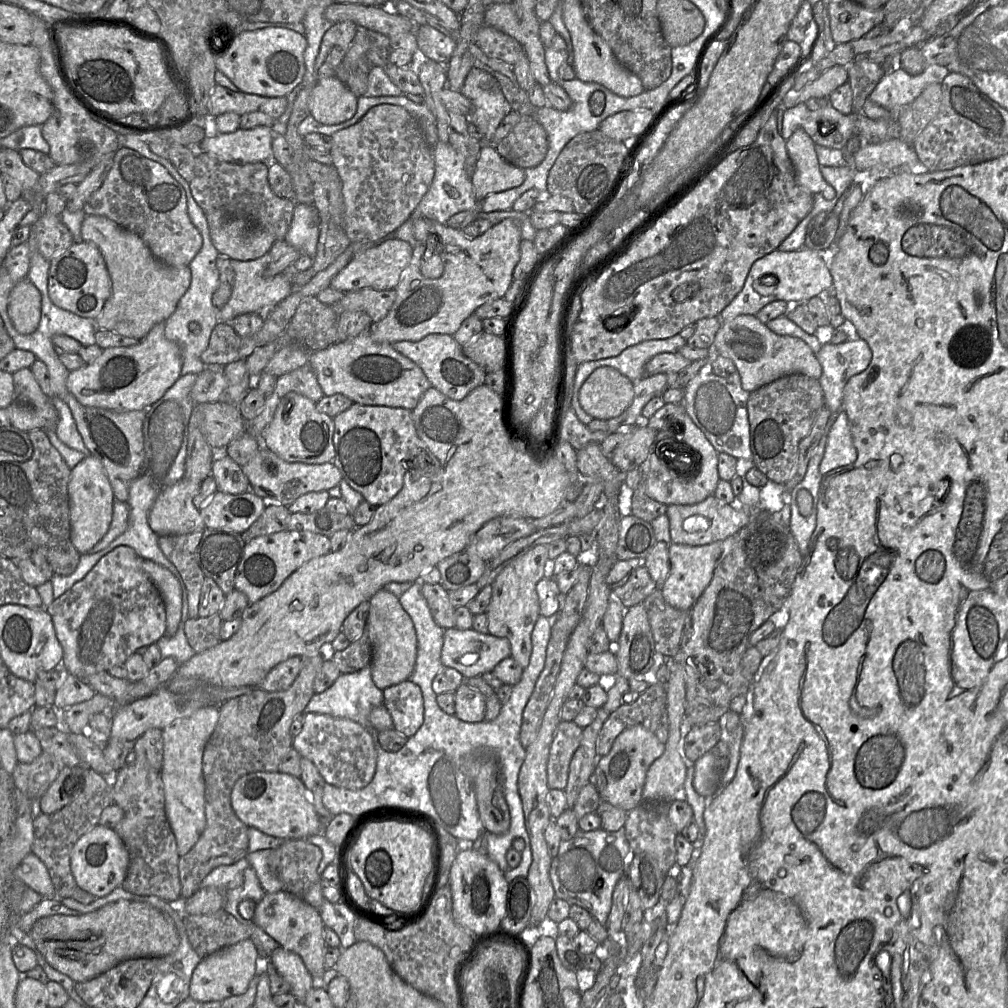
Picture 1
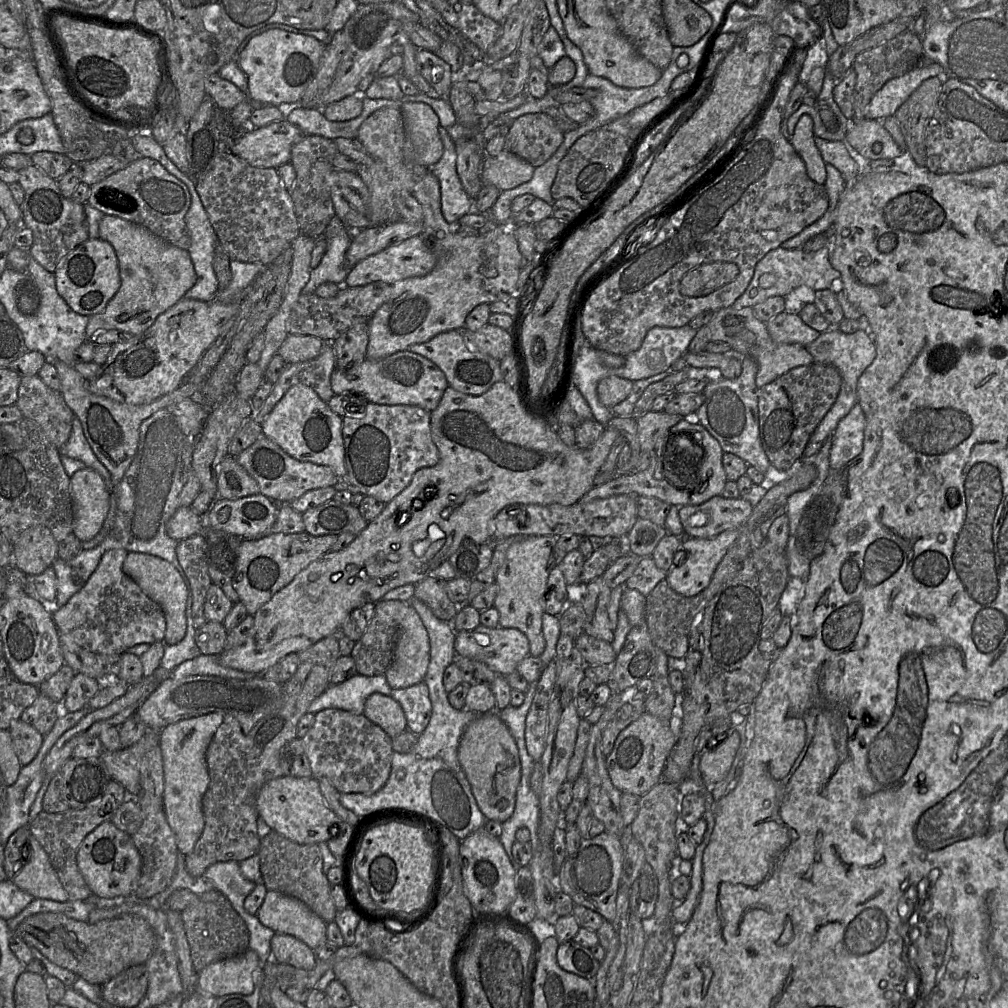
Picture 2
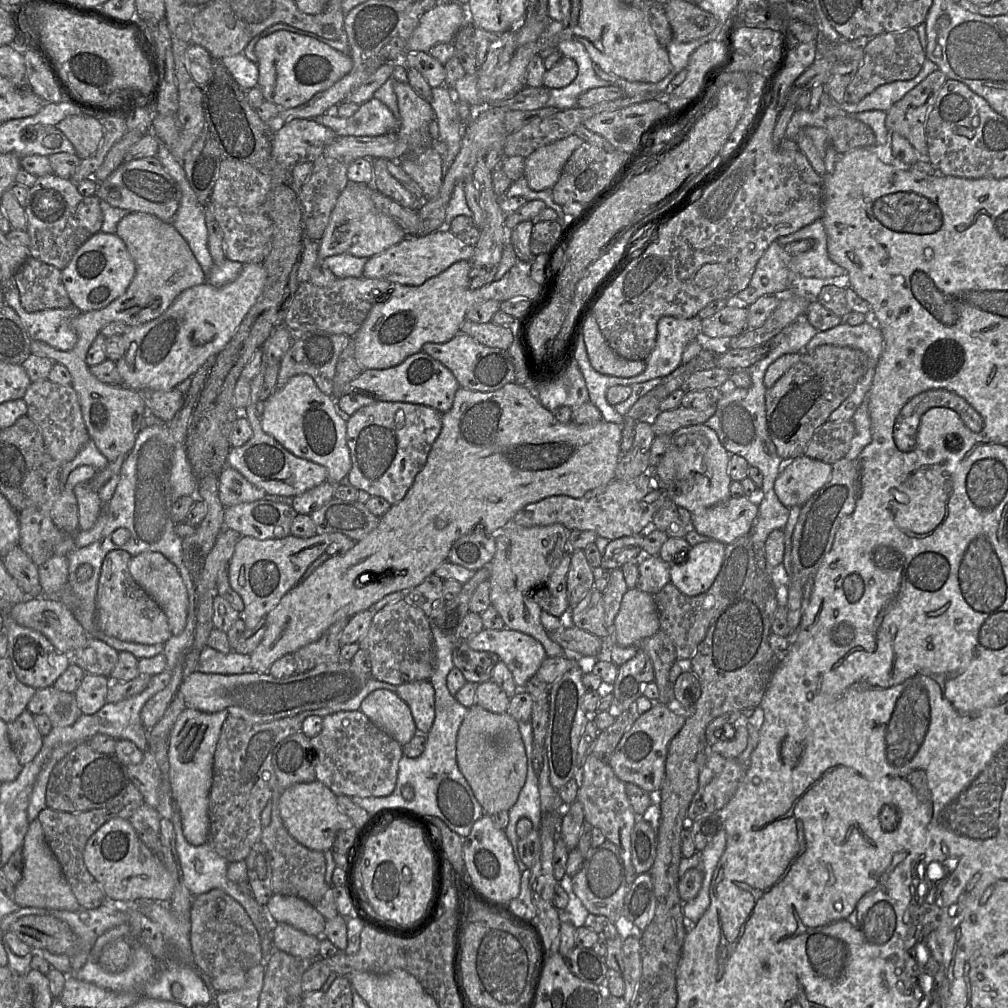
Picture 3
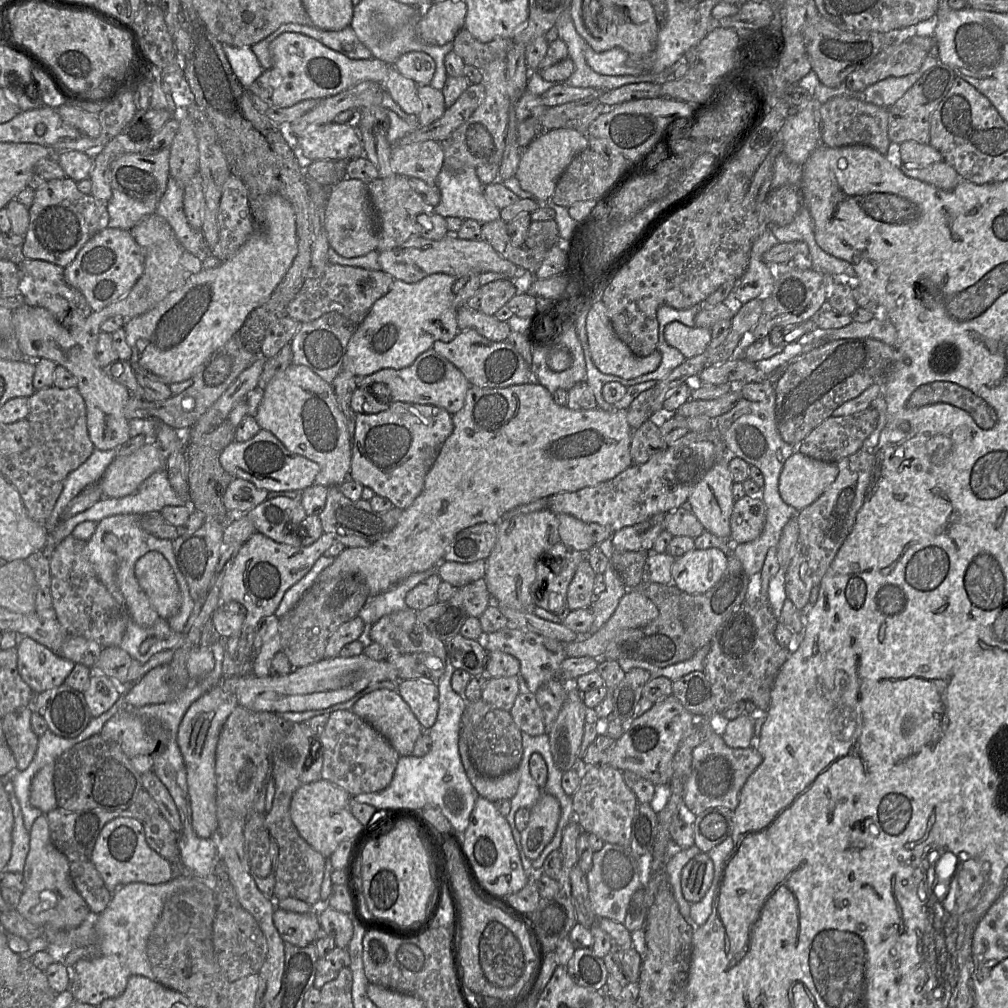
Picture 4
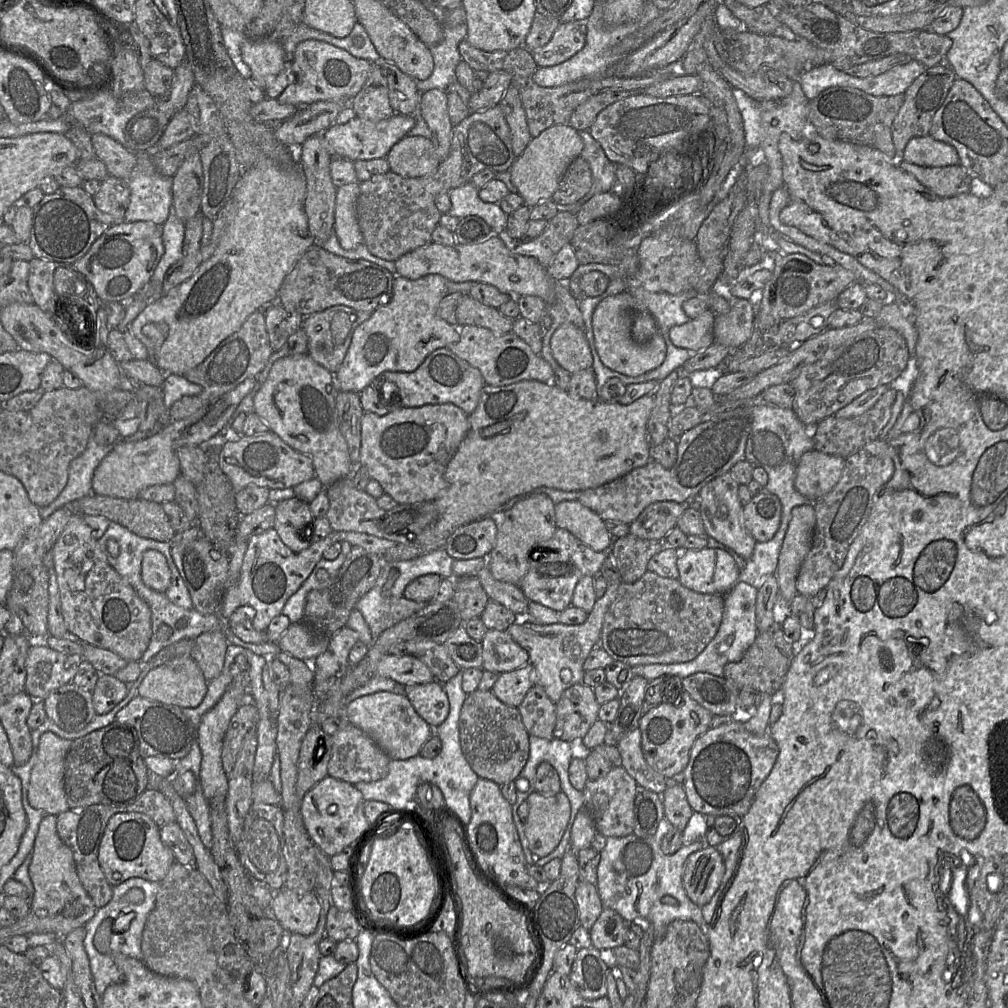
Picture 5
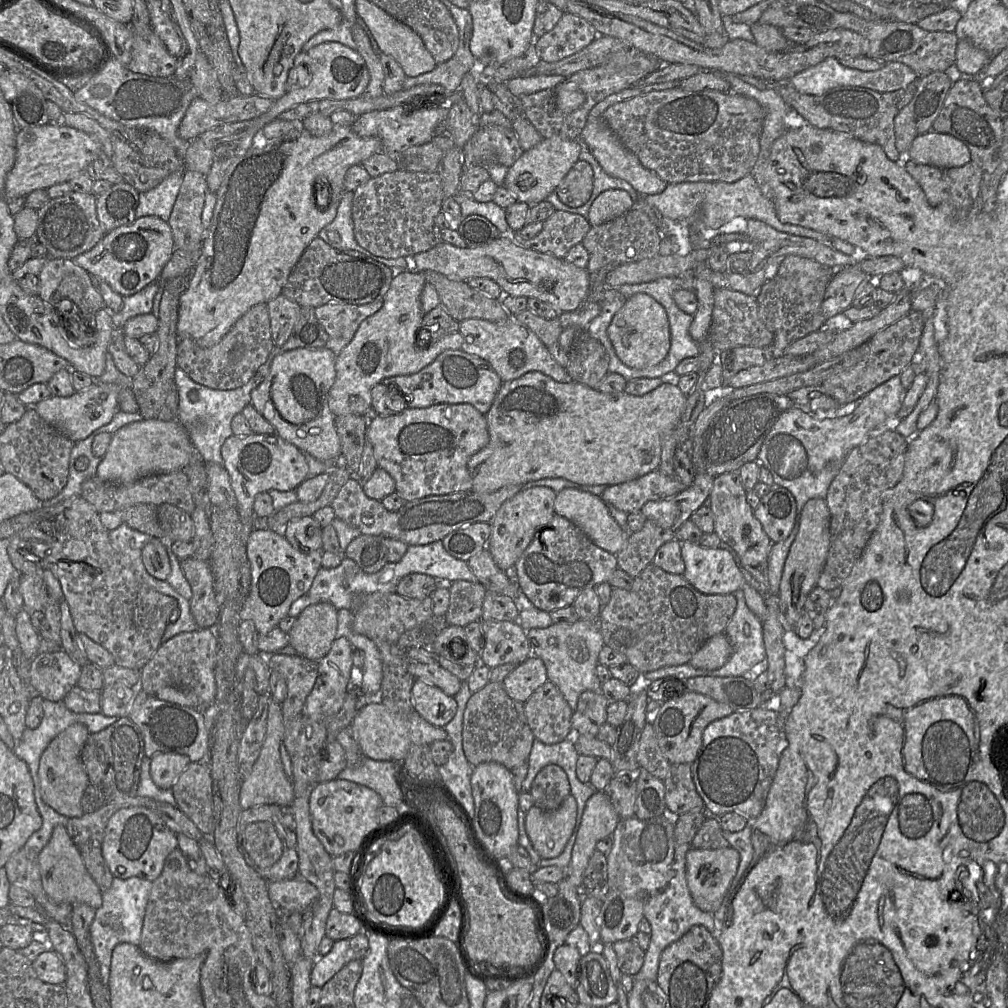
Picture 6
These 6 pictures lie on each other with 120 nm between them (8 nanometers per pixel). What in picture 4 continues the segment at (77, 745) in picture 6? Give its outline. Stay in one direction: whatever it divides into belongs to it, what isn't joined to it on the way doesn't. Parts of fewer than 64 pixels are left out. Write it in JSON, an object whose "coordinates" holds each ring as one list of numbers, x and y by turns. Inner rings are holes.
{"coordinates":[[55,762,44,765,34,775,29,788,29,803,42,811,42,815,57,808,53,774]]}

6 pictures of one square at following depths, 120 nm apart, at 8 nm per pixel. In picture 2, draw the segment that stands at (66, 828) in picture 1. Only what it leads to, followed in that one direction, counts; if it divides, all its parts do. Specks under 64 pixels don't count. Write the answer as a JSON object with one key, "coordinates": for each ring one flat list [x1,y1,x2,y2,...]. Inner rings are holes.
{"coordinates":[[111,781,103,797,91,803,88,807,58,813,40,811,29,822,30,834,36,838,47,853,57,877,68,895,68,901,86,901,92,894,76,862,77,850,82,841,100,824,110,822,125,801,131,801,134,798,136,797,131,796,129,792,124,792,121,784]]}

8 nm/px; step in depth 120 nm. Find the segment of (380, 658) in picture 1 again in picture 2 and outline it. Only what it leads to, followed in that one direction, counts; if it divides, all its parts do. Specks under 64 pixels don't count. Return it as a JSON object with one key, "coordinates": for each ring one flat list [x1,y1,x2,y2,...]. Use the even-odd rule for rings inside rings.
{"coordinates":[[405,607,396,639,394,657,385,672,392,689,421,683,429,664,429,643,425,627,413,607]]}

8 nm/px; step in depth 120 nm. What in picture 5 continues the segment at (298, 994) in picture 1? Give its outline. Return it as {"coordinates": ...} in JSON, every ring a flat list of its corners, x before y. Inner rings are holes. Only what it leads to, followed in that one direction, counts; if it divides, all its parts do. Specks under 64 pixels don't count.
{"coordinates":[[282,888,273,896,270,914,287,934,308,936,316,931,322,906,315,892,297,893]]}

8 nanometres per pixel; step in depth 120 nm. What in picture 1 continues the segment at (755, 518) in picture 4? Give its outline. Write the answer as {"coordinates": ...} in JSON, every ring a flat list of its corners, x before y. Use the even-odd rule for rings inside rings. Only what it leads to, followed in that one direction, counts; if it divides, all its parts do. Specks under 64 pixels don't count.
{"coordinates":[[714,495,700,503,691,505,668,505,666,515,669,518,671,541,676,544,700,546,724,540,736,534,750,521,750,511,735,509]]}

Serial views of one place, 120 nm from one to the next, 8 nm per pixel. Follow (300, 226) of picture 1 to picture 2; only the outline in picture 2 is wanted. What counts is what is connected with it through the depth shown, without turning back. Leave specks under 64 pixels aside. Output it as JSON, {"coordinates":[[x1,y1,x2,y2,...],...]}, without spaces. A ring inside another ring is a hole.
{"coordinates":[[337,216,331,220,321,238,327,241,327,250,320,264,311,271,302,294,314,293,319,285,326,282,343,285,351,269,346,265,346,252,352,241,352,234]]}

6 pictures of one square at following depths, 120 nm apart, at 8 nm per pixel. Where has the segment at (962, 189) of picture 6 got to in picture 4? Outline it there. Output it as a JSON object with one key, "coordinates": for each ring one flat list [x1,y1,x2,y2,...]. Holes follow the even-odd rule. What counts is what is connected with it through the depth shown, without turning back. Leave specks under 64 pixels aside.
{"coordinates":[[945,161,925,167,910,167,902,164,900,169,908,177,919,179,944,191,953,190,962,180,957,171]]}

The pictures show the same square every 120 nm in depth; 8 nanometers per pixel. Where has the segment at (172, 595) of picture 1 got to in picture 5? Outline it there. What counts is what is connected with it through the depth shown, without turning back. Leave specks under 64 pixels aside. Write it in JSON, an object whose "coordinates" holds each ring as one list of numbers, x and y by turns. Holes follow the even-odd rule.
{"coordinates":[[157,550,145,551,142,559,141,576,147,587,166,593,171,585,171,570,164,554]]}

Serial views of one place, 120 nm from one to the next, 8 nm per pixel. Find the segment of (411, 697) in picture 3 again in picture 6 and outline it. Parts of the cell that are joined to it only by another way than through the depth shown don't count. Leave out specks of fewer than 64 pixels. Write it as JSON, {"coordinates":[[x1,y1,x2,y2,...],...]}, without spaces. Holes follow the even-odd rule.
{"coordinates":[[415,680,411,696,415,710,436,727,444,728,456,714,455,698,425,681]]}

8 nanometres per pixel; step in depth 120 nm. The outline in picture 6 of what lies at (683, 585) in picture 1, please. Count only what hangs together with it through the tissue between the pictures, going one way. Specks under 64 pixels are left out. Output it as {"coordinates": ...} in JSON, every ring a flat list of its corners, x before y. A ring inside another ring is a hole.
{"coordinates":[[685,541,681,542,681,555,685,563,684,578,703,594,733,594,746,584,726,549,703,548]]}

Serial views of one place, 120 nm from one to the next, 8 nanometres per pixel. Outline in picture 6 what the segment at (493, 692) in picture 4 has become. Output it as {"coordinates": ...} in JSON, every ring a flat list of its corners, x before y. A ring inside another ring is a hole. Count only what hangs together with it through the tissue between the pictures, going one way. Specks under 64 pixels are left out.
{"coordinates":[[531,654,504,678,502,684,510,698,525,703,547,681,544,662]]}

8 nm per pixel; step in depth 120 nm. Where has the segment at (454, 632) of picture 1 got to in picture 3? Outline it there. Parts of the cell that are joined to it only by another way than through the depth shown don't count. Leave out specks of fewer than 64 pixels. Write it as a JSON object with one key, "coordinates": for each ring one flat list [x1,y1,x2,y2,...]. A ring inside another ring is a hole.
{"coordinates":[[506,627,499,630,484,628,466,641,473,650,489,652,495,655,498,660,504,662,511,671,514,682,518,688,523,688,526,682,535,676,541,663,548,657,542,644,535,638]]}

